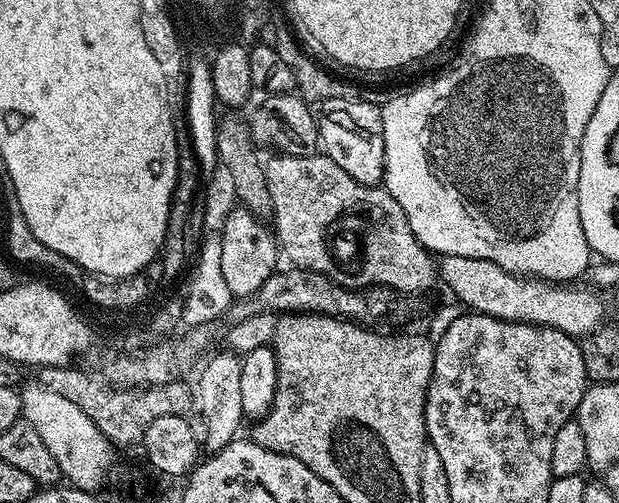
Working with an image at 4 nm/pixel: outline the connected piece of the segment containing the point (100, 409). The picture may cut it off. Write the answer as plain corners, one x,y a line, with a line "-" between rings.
75,367
40,368
37,372
38,383
42,384
44,388
53,390
53,394
61,394
61,398
69,398
69,402
77,402
77,406
81,406
81,410
85,410
85,414
89,414
89,418
93,418
99,432
105,434
105,438
116,446
138,445
143,439
145,430
149,430
149,422
153,422
153,418
172,415
173,408
167,405
171,400
170,391
166,387
152,387
150,390
124,390
114,387
102,379
94,380
89,373
81,372

